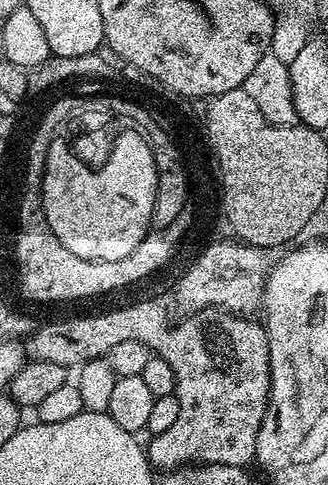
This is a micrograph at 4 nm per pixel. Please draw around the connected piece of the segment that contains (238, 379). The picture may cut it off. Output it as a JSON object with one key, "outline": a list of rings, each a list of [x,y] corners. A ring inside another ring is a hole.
{"outline":[[[143,299],[140,303],[131,303],[128,307],[119,307],[116,311],[103,311],[100,315],[83,315],[80,319],[63,319],[60,323],[43,323],[39,325],[29,336],[29,355],[32,360],[40,359],[41,361],[53,361],[57,365],[68,369],[78,369],[91,359],[102,359],[106,356],[109,349],[113,349],[113,345],[117,345],[117,341],[141,341],[141,345],[145,345],[158,358],[165,360],[169,365],[169,369],[175,378],[175,393],[179,399],[181,410],[179,410],[177,421],[165,433],[150,436],[149,442],[146,444],[148,460],[156,468],[159,469],[175,469],[180,465],[190,461],[195,465],[206,465],[209,463],[220,463],[221,465],[233,465],[234,467],[247,467],[252,460],[255,459],[255,446],[257,445],[257,433],[261,429],[261,421],[267,412],[267,403],[271,399],[271,362],[269,361],[269,340],[267,340],[267,328],[262,322],[258,323],[258,318],[248,317],[246,315],[233,315],[229,311],[222,309],[203,309],[198,313],[191,313],[188,319],[183,319],[180,323],[171,324],[171,319],[167,316],[167,311],[155,299]]]}

